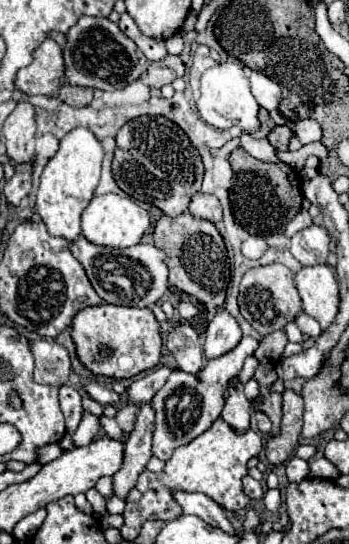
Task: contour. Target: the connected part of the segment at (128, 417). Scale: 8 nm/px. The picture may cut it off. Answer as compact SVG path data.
M127 402L125 406L119 408L117 416L115 416L115 422L119 424L119 428L123 432L131 432L133 426L135 426L135 420L137 420L137 412L139 412L139 406L133 404L133 402Z

